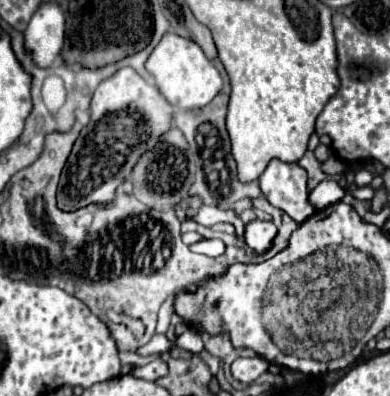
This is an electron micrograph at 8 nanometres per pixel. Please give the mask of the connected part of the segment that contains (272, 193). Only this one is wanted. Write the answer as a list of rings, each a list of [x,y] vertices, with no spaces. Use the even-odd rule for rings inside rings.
[[[273,159],[259,177],[259,187],[273,207],[283,209],[297,223],[303,223],[315,213],[307,201],[307,173],[297,163]]]

